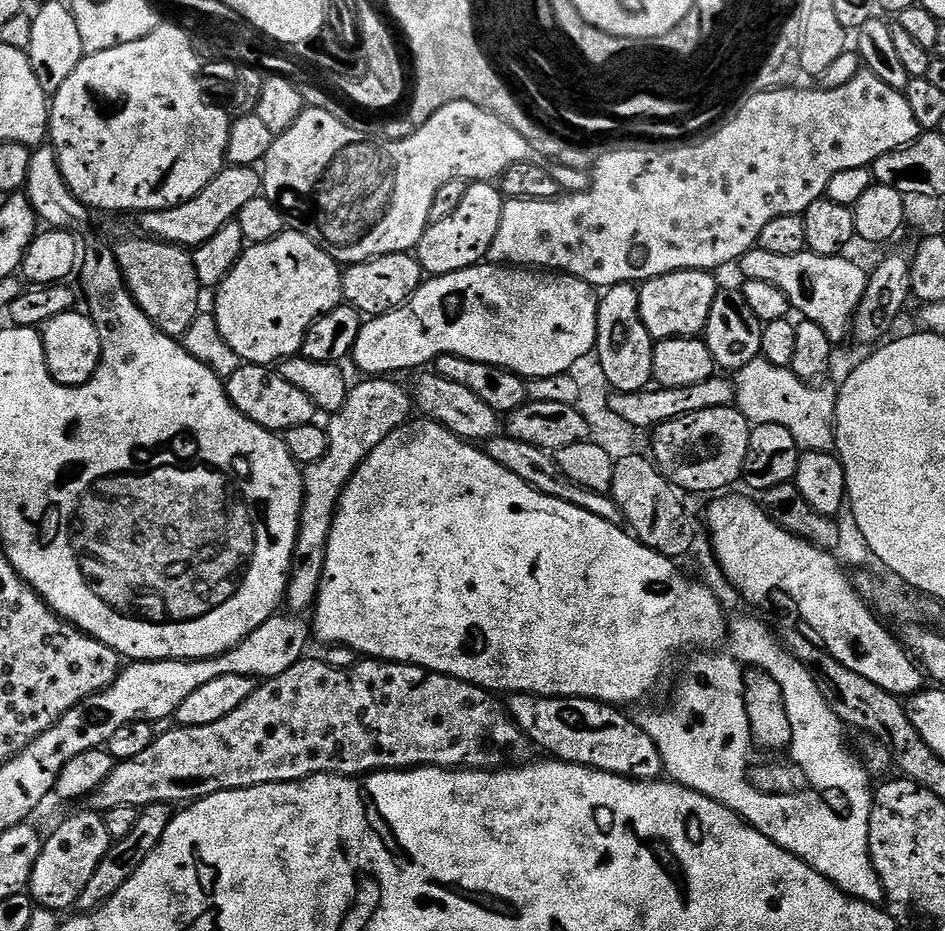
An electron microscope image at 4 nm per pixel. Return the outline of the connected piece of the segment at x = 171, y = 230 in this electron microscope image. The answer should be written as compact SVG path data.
M225 166L194 198L173 208L139 213L140 228L144 231L141 233L150 240L195 250L202 242L214 238L214 234L218 234L222 226L233 223L239 217L242 206L246 206L250 198L261 195L261 192L262 176L256 168Z

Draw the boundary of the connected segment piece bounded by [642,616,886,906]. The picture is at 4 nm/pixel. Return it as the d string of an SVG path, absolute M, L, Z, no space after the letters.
M744 616L741 620L731 621L727 637L719 650L713 652L704 650L693 656L696 657L689 662L688 669L685 670L684 677L681 678L680 685L676 688L672 708L666 709L665 712L652 712L645 720L642 720L642 727L646 730L646 734L650 734L650 738L654 740L654 746L658 746L658 754L662 754L667 779L695 792L706 794L706 798L734 810L734 814L738 814L750 826L766 834L770 842L782 846L782 850L794 854L814 870L818 870L822 878L826 878L834 887L848 896L853 896L854 899L867 904L883 905L886 900L884 887L874 870L874 862L870 858L870 846L868 845L874 784L868 781L867 770L852 757L851 750L844 745L845 725L834 714L826 698L822 698L822 694L816 689L812 675L806 670L804 663L797 656L793 656L787 647L780 648L775 634L762 621L755 620L752 616Z

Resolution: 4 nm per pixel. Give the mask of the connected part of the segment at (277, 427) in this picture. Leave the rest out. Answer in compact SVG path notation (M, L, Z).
M245 363L233 376L227 377L228 399L246 418L277 434L289 432L294 426L306 426L317 419L316 404L298 386L290 386L279 371L262 364Z

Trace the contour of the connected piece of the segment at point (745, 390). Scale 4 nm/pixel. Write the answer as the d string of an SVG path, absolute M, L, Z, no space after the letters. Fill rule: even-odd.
M758 358L750 362L746 367L735 373L734 383L736 385L735 407L740 409L742 415L747 418L749 425L758 424L785 426L786 430L794 436L802 452L831 452L836 446L836 408L837 389L833 386L822 386L800 380L791 369L774 366L773 363L766 362Z

